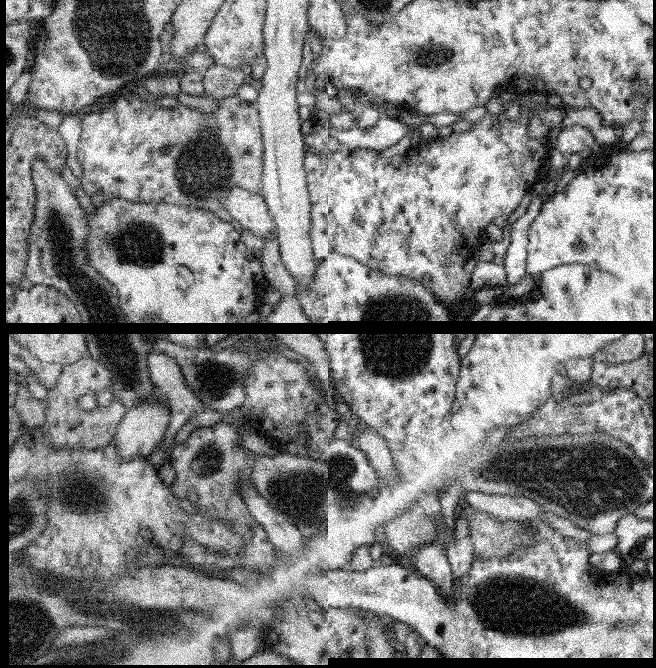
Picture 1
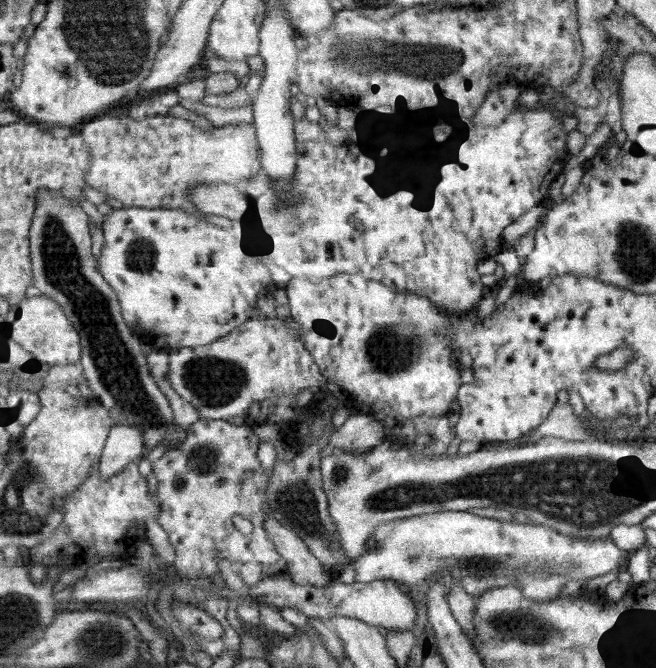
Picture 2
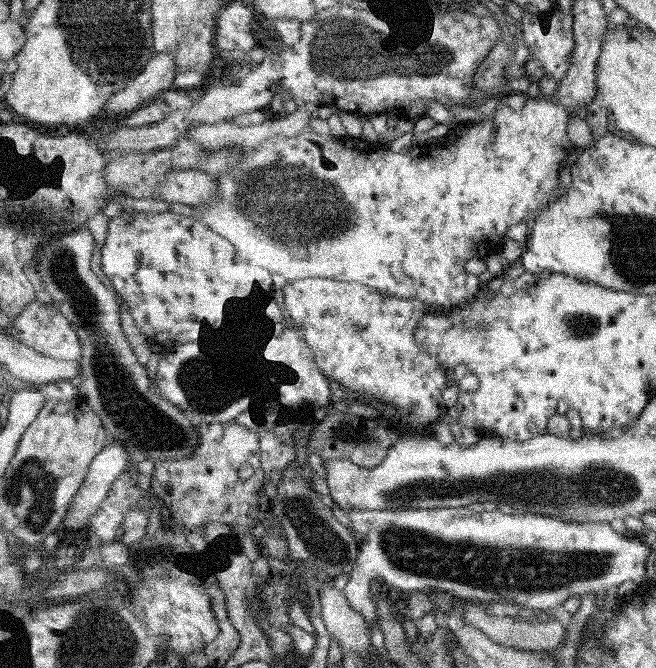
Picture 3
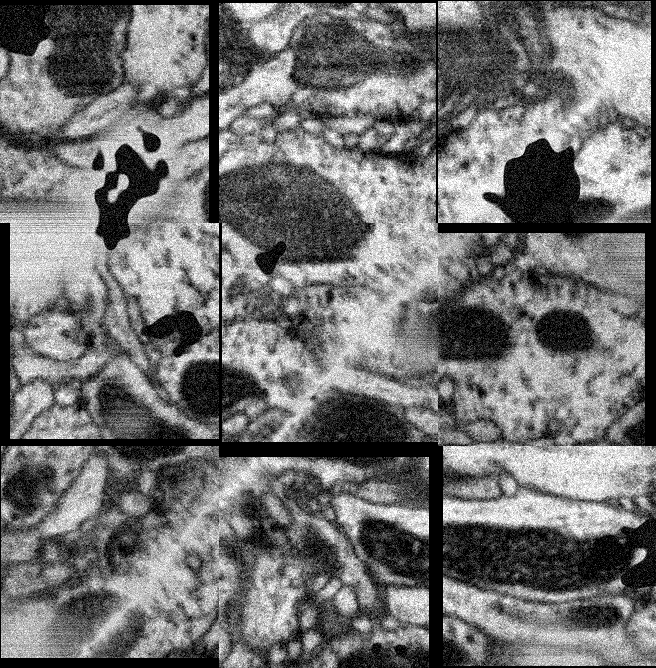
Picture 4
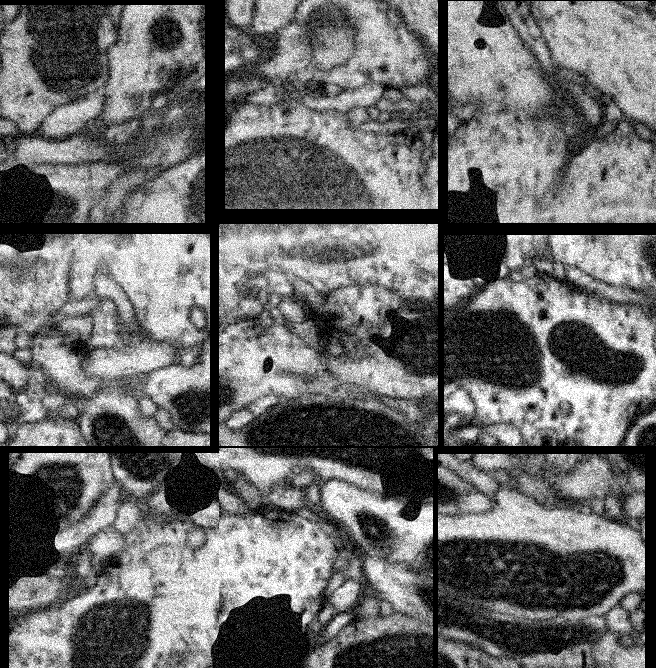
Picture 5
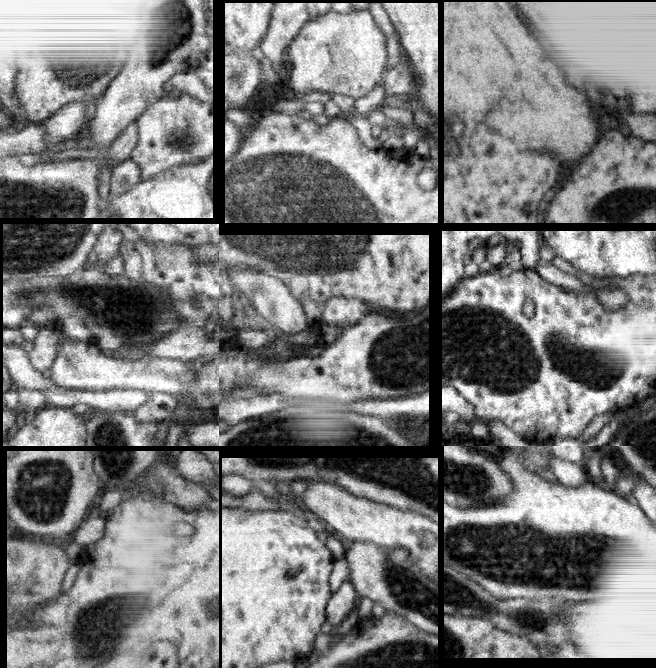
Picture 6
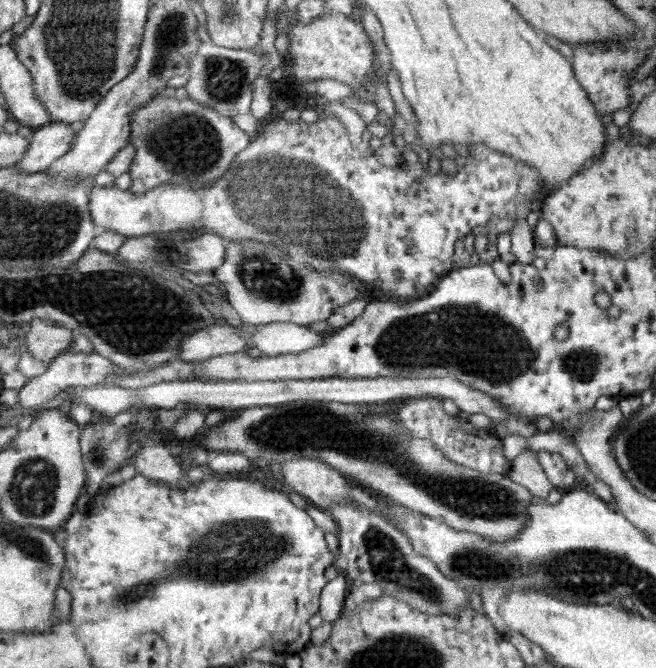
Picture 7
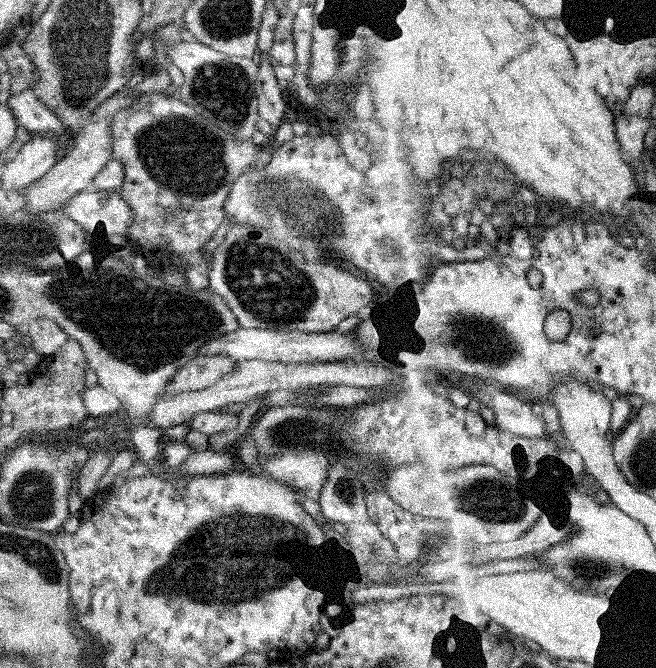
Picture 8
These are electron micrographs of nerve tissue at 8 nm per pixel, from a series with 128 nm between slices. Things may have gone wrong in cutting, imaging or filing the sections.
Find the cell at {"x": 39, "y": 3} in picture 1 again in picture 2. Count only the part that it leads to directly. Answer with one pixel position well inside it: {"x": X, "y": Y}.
{"x": 6, "y": 29}

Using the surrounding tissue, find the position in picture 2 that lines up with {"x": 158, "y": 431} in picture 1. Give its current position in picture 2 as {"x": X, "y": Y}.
{"x": 155, "y": 430}

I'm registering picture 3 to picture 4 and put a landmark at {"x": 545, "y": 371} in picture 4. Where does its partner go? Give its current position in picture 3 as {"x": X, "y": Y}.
{"x": 551, "y": 367}

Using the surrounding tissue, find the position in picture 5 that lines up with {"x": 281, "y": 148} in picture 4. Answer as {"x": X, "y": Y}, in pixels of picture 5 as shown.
{"x": 287, "y": 126}

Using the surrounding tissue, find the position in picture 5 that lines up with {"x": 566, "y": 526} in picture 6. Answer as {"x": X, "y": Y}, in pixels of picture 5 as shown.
{"x": 556, "y": 545}

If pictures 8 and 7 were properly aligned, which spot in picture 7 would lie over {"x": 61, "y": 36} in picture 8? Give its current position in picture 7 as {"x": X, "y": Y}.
{"x": 60, "y": 30}

